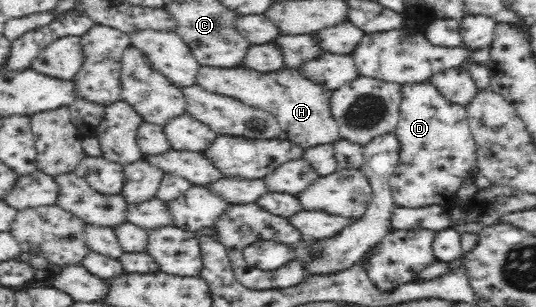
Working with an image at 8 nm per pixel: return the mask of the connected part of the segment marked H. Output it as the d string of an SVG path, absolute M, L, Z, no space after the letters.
M200 66L198 72L196 84L205 91L229 96L271 113L288 139L302 149L329 145L339 137L337 124L329 110L332 91L307 80L297 69L285 67L273 73L259 74L243 66L233 69Z

